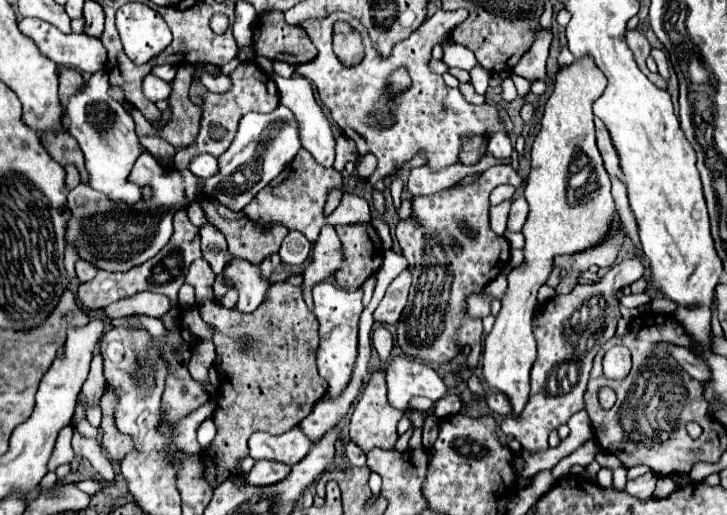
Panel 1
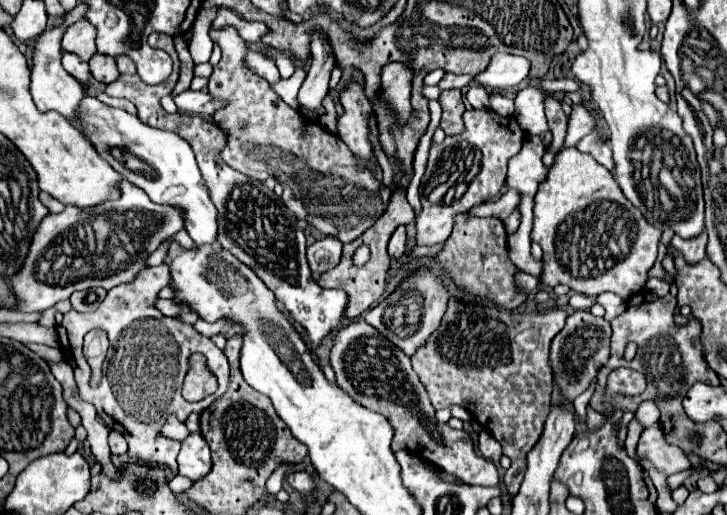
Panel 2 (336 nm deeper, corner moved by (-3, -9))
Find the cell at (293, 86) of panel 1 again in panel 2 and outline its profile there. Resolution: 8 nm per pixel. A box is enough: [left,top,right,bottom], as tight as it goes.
[298,32,336,122]

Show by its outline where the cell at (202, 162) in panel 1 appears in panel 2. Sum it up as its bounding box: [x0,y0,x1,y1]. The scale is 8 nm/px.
[76,96,216,246]

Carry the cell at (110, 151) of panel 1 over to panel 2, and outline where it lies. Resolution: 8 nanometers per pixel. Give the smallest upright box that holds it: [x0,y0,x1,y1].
[30,28,84,124]

